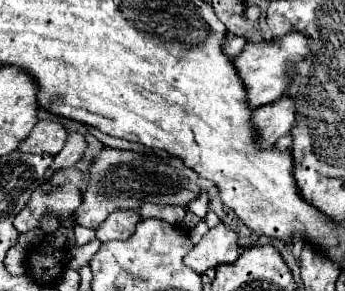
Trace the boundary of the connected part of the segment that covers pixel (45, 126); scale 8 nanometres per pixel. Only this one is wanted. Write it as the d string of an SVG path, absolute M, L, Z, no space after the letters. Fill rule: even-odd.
M42 119L34 125L32 133L20 143L22 153L36 153L36 155L58 155L58 145L66 143L66 129L58 121Z

